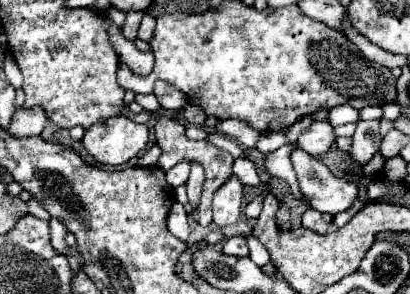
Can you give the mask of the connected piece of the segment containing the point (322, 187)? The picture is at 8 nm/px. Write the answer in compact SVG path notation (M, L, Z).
M294 145L290 159L298 175L302 197L312 209L336 215L346 211L358 197L358 187L334 177L334 173L320 159L308 155L298 145Z

